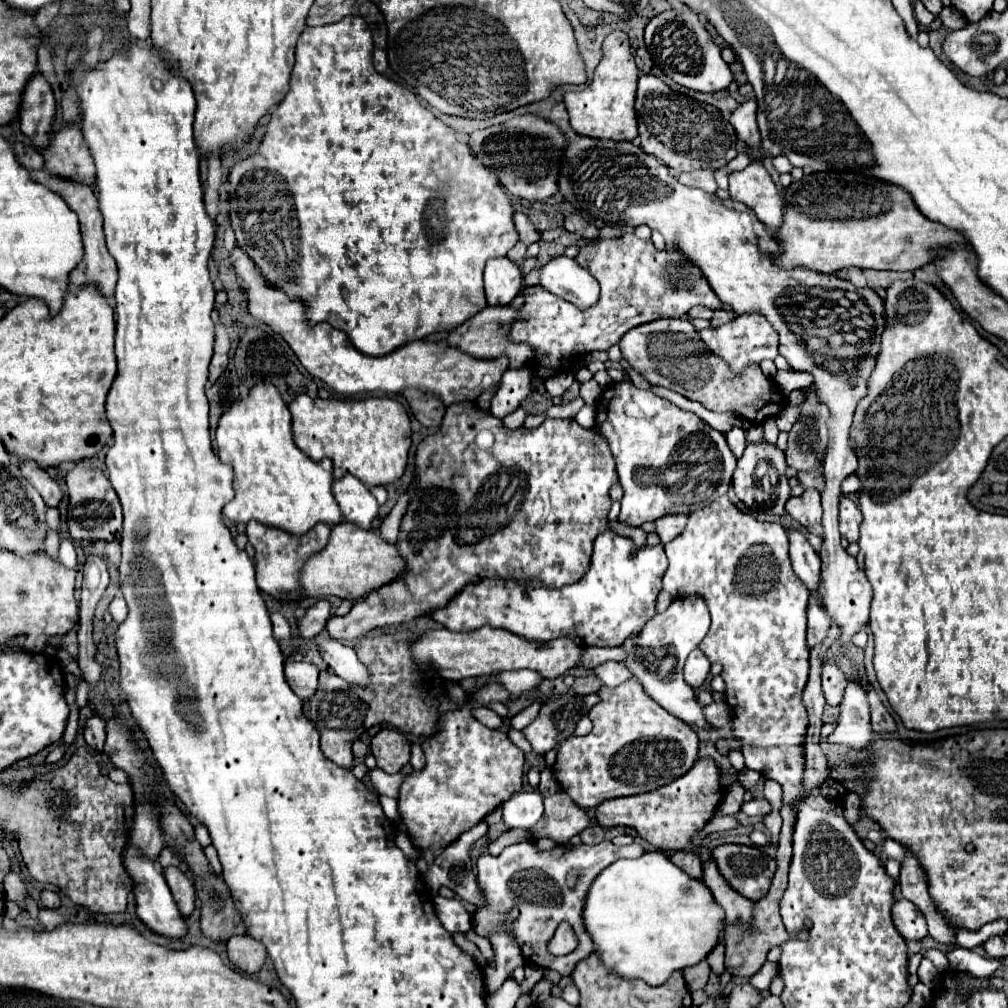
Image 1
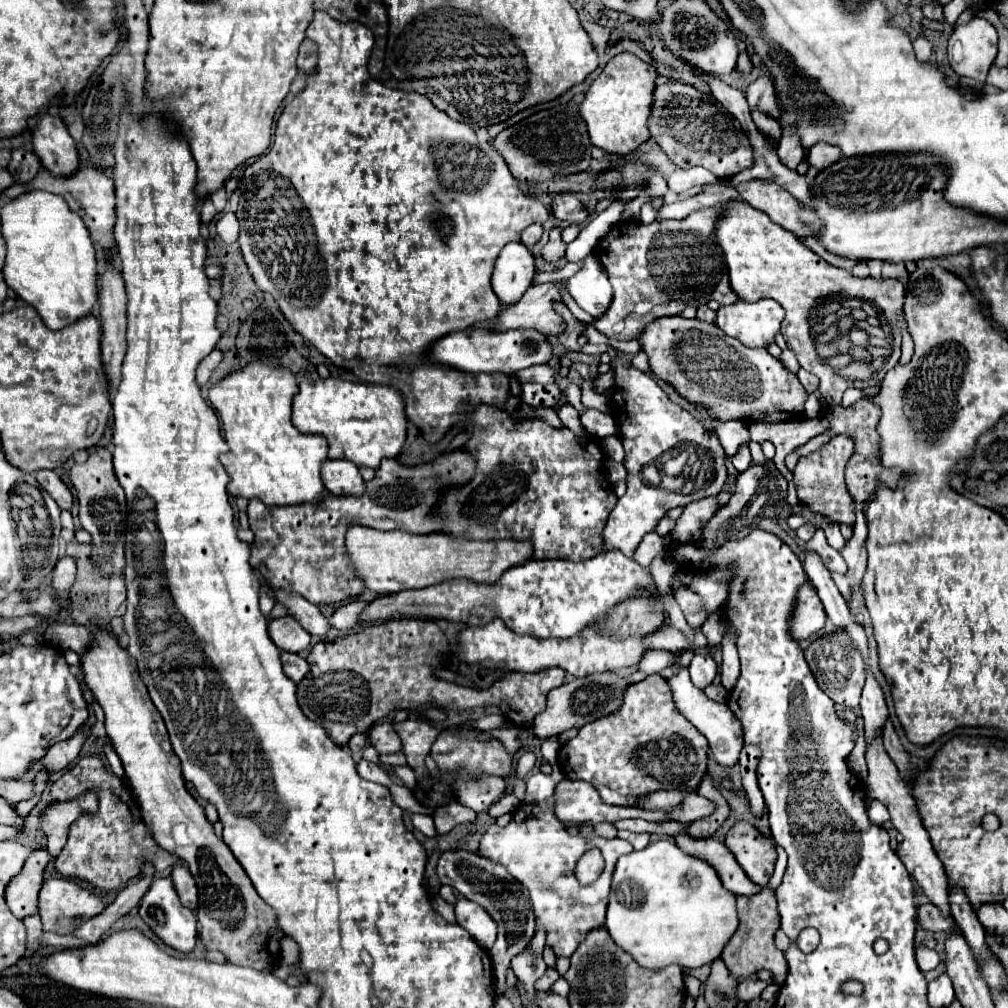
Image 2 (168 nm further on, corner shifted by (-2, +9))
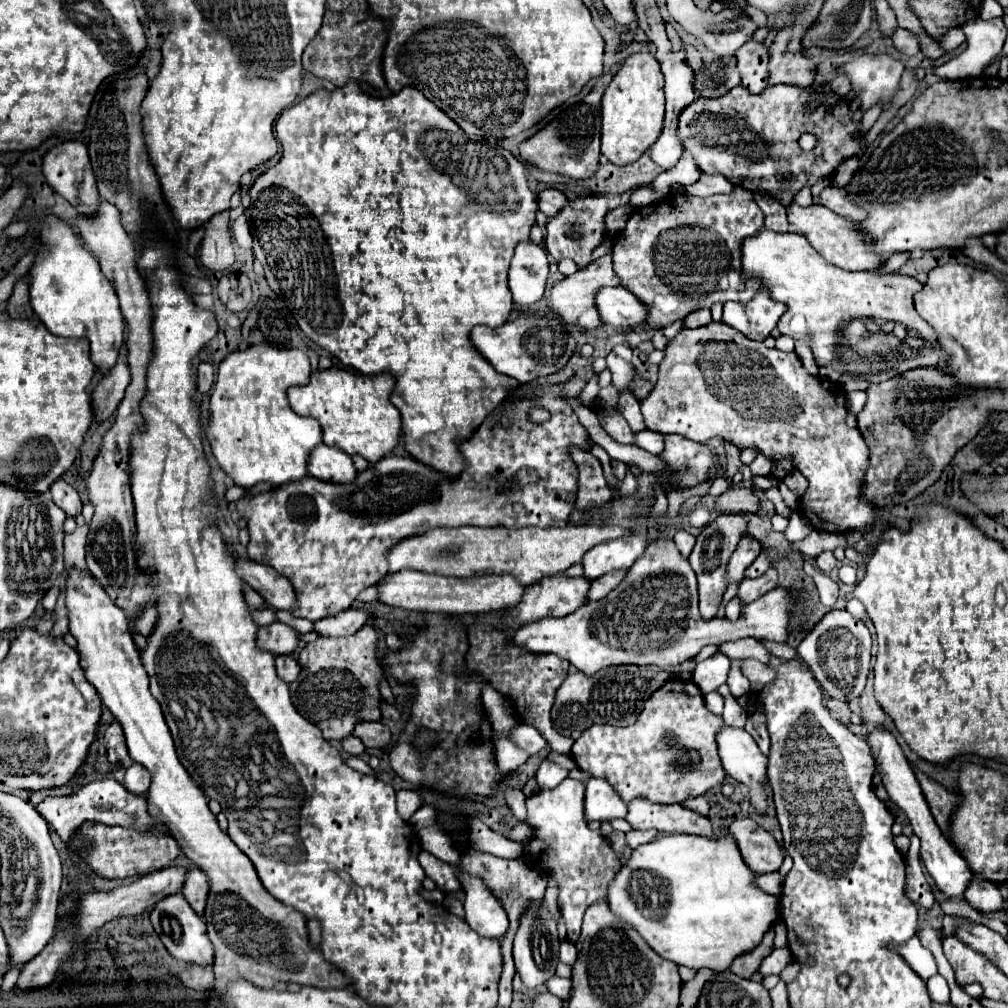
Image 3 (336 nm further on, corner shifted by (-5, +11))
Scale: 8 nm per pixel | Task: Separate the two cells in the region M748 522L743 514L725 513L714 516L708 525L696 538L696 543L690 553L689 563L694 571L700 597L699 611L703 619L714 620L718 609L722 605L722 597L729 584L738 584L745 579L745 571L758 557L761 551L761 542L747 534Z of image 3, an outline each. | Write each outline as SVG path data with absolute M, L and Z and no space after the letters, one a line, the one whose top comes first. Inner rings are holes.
M725 513L719 517L714 516L710 523L702 528L702 532L696 538L692 553L687 557L692 570L698 577L699 611L705 620L714 620L717 617L718 609L722 605L722 597L729 585L727 581L728 563L738 546L738 541L747 534L747 527L748 522L743 514Z
M743 535L738 541L738 546L731 555L727 567L727 581L729 584L738 584L745 579L745 571L750 564L758 557L761 551L761 542L757 541L751 535Z

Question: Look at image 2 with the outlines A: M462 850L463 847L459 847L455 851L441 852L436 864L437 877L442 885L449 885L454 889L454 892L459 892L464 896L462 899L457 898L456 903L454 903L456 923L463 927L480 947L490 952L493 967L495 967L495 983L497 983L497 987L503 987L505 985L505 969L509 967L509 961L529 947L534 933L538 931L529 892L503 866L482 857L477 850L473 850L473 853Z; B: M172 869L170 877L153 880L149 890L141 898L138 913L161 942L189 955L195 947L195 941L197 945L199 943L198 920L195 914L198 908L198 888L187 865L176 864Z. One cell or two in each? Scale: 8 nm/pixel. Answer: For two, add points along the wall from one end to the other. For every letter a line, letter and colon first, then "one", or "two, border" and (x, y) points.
A: two, border (463, 897), (473, 900), (495, 923), (496, 936), (490, 951)
B: two, border (170, 877), (178, 899), (194, 913)

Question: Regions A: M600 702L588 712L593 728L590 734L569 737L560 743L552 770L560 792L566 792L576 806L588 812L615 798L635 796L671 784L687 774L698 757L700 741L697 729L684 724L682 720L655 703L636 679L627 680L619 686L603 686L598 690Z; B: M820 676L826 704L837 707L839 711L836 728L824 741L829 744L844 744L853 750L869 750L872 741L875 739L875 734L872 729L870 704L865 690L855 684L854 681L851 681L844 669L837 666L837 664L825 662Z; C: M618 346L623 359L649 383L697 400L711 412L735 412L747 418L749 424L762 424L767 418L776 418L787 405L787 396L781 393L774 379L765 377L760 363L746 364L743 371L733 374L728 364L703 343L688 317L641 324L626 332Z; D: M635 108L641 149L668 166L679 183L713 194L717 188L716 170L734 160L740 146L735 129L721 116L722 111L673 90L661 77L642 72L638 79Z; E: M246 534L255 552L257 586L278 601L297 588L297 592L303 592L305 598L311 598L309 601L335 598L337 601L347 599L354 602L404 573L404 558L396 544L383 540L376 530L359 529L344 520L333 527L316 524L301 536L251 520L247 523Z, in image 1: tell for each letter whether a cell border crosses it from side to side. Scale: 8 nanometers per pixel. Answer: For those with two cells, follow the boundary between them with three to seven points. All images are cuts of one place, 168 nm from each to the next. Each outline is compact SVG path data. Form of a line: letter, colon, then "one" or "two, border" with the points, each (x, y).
A: one
B: two, border (848, 678), (843, 689), (842, 699), (837, 707)
C: one
D: two, border (715, 171), (711, 168), (700, 167), (692, 171), (680, 172), (676, 176)
E: two, border (332, 527), (326, 544), (303, 563), (297, 574), (300, 590)

